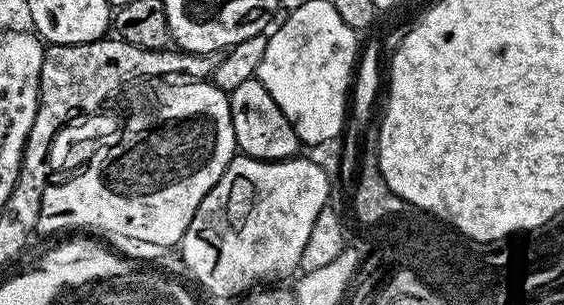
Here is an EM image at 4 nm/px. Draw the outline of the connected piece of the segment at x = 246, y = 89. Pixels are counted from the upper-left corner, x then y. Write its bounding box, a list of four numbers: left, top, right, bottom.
[228,79,302,161]

